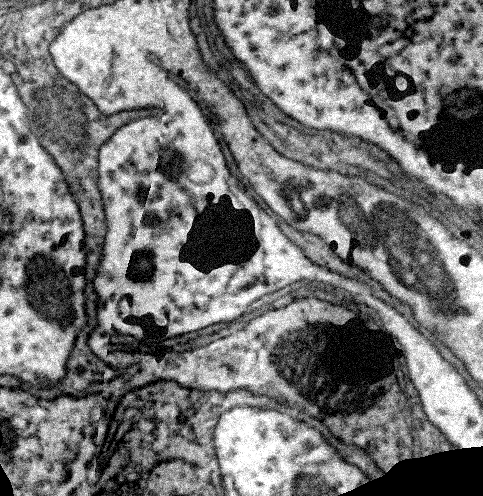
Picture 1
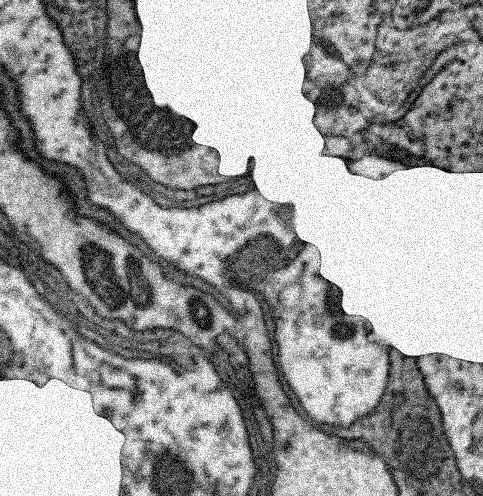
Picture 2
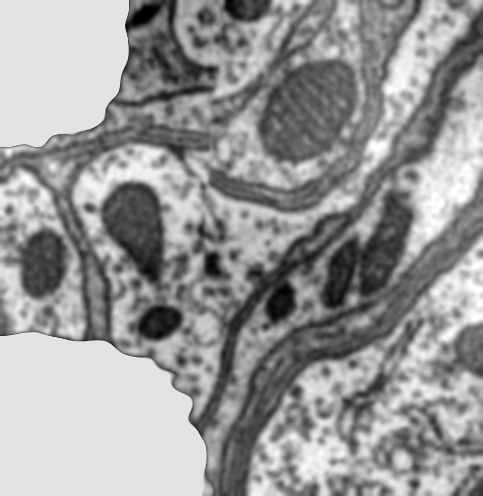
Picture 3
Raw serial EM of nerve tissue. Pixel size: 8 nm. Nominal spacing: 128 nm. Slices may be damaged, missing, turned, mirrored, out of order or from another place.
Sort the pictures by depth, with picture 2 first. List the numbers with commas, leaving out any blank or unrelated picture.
2, 3, 1

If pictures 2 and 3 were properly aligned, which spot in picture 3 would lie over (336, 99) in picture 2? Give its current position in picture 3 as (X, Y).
(136, 73)

